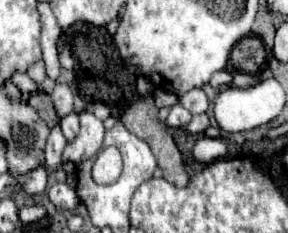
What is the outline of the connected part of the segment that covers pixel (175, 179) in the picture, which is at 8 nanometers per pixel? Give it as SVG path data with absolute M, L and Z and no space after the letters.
M152 96L136 100L122 114L120 120L128 128L128 132L136 134L150 146L152 154L156 156L158 168L162 170L162 176L176 188L184 188L188 184L188 174L182 166L182 156L172 136L166 132L164 124L158 120L158 108L154 106Z

